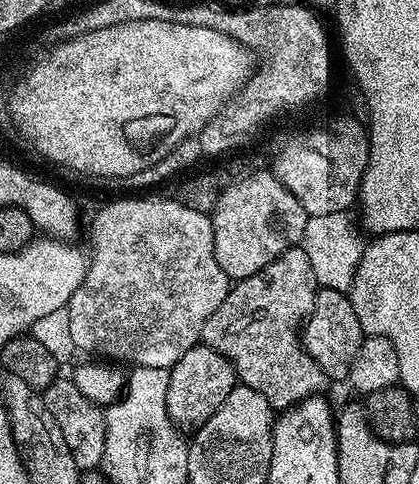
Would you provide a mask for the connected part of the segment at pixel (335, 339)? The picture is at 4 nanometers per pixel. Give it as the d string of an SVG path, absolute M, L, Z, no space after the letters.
M317 289L312 311L304 319L302 327L302 345L304 351L322 368L330 380L347 379L358 348L366 335L358 322L357 313L351 307L349 295L343 290Z

